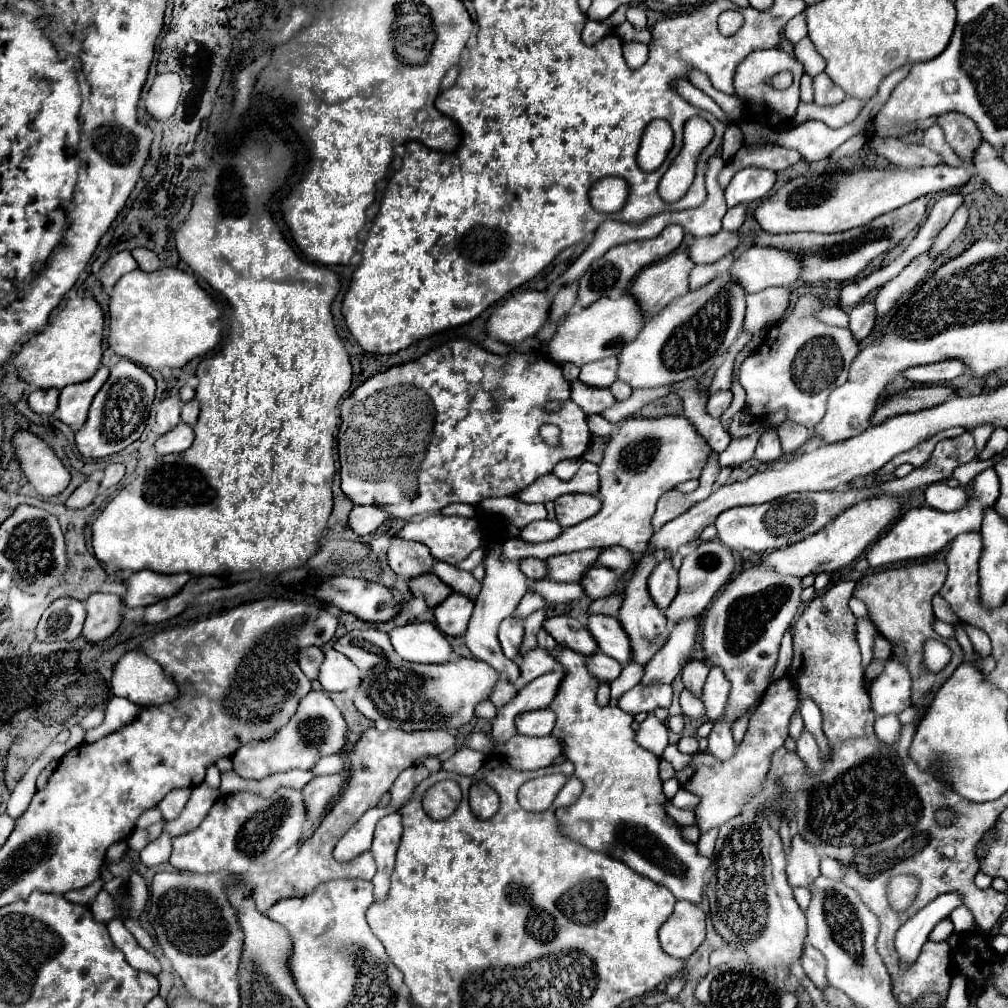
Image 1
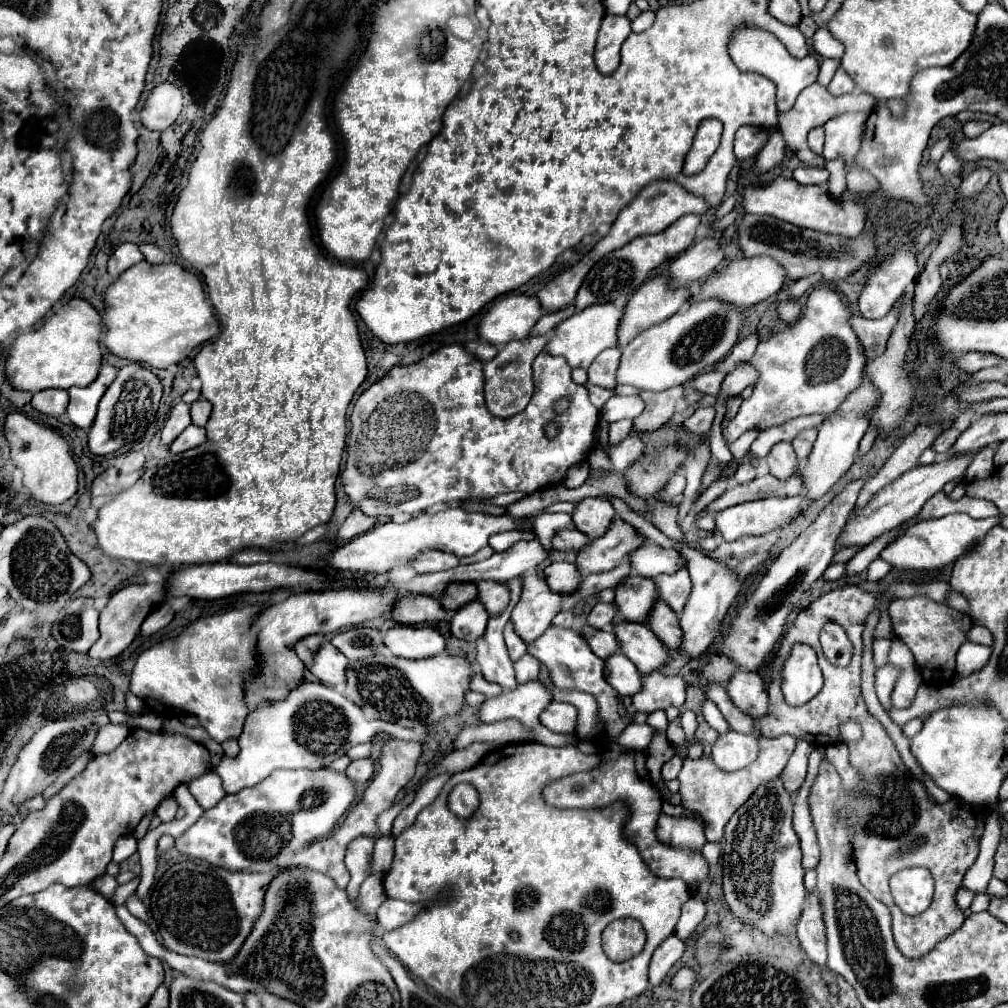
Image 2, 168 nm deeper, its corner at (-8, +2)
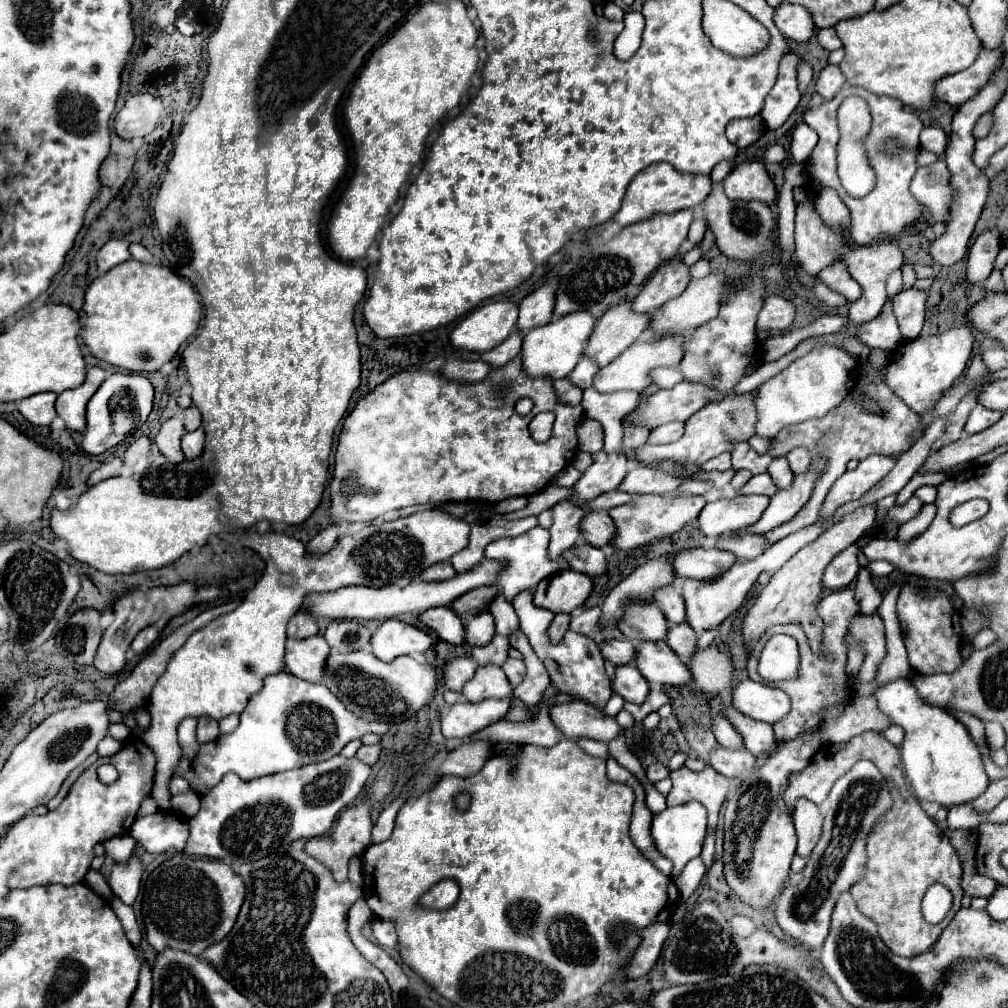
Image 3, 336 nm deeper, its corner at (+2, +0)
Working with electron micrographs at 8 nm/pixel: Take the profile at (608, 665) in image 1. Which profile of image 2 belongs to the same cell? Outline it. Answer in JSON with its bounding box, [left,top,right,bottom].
[605,653,643,697]

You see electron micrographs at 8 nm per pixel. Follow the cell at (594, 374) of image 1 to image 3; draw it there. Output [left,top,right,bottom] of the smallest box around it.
[569,357,599,389]

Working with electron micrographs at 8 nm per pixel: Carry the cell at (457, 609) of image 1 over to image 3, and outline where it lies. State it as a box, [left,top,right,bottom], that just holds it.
[465,611,495,645]

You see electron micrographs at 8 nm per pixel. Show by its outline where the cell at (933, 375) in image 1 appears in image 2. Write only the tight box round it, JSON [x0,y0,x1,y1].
[957,351,1003,373]

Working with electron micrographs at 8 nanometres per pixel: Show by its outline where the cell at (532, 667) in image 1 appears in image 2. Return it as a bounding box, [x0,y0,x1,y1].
[515,655,541,683]

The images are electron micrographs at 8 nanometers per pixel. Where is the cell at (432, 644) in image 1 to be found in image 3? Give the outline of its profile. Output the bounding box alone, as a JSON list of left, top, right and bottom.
[371,619,433,661]

